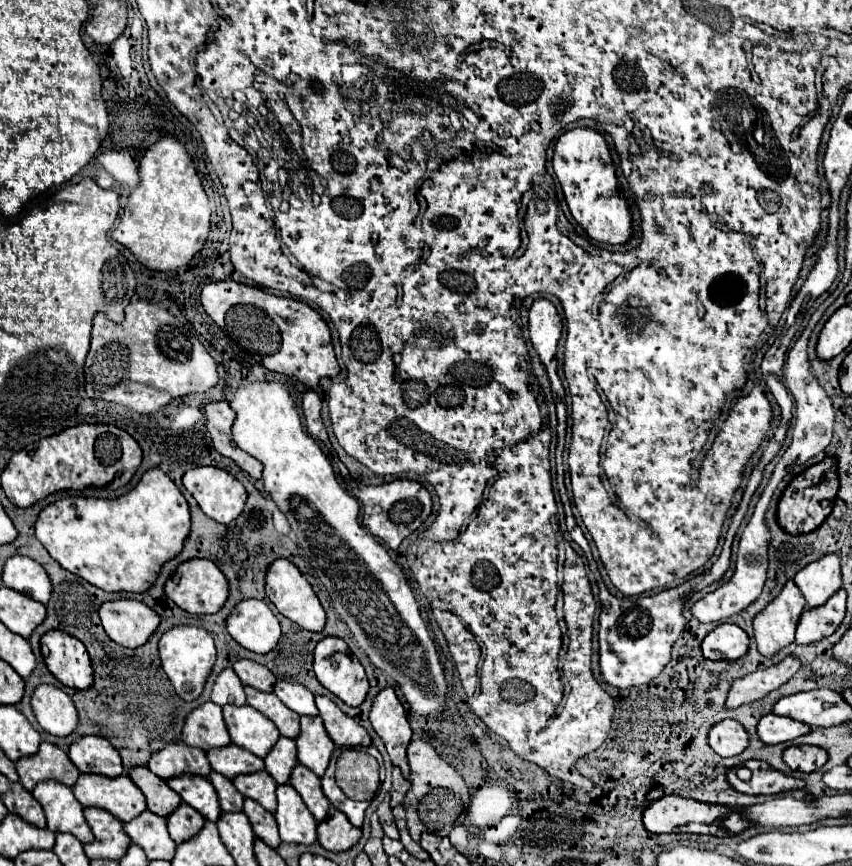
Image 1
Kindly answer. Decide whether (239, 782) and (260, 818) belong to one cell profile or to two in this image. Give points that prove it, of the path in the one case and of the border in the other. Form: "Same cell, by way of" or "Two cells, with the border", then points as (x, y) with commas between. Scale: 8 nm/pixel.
Two cells, with the border (246, 798), (253, 799), (253, 801), (256, 801), (267, 811), (274, 814)

